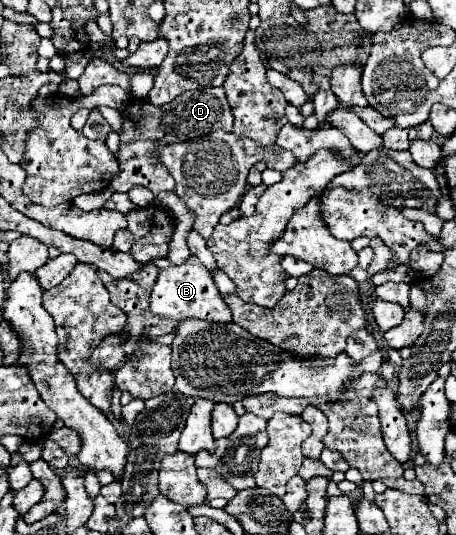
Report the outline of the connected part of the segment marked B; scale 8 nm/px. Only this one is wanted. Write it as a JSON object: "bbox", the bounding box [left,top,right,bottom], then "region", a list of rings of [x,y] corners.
{"bbox":[151,257,231,323],"region":[[[189,257],[179,267],[169,267],[159,271],[159,279],[151,293],[151,311],[159,317],[171,317],[171,319],[203,319],[203,321],[215,321],[215,323],[229,323],[231,321],[231,309],[221,299],[221,293],[215,287],[215,281],[211,273],[207,273],[205,265],[197,257]]]}

